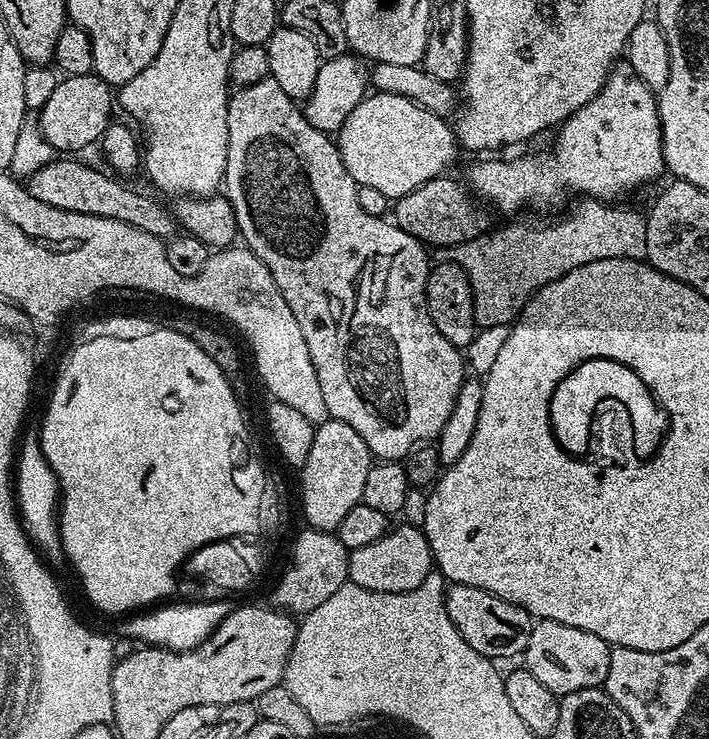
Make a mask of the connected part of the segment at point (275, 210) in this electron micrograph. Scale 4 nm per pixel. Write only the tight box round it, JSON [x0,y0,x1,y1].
[223,78,466,461]

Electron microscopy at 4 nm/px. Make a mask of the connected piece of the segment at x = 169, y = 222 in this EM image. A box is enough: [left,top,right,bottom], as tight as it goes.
[26,158,177,241]

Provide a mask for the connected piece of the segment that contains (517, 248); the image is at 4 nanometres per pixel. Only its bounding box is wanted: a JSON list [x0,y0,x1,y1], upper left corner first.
[451,198,648,329]

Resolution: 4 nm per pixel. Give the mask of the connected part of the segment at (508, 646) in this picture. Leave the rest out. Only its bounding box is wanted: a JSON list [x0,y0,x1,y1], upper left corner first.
[444,584,534,660]

